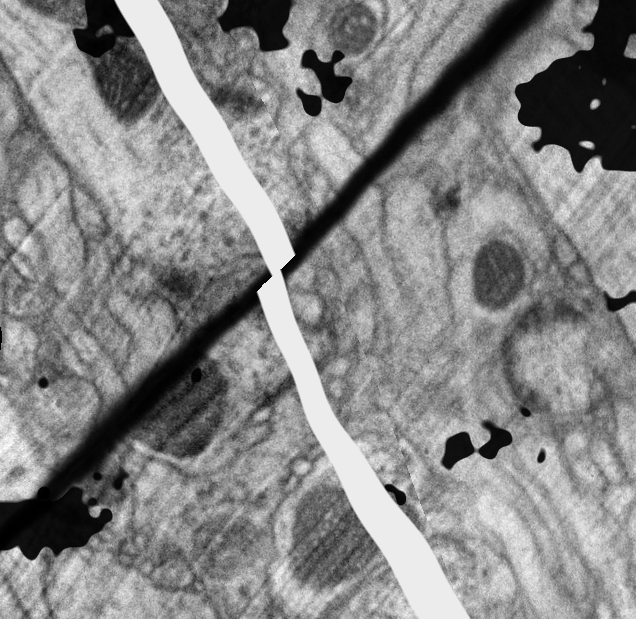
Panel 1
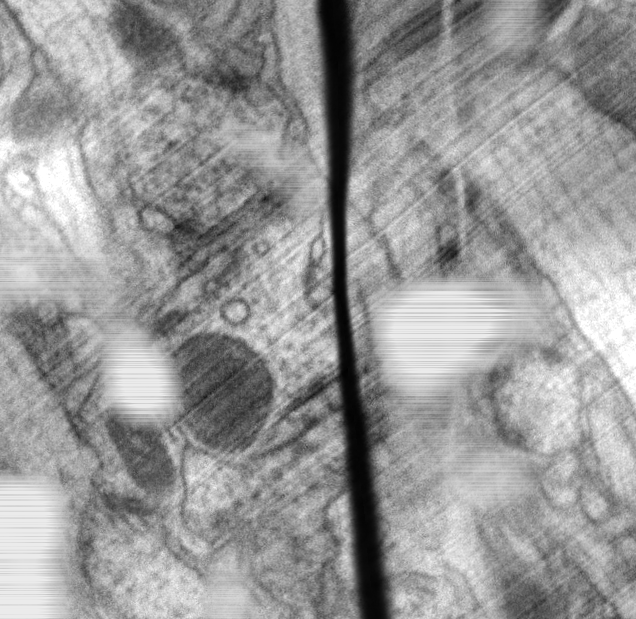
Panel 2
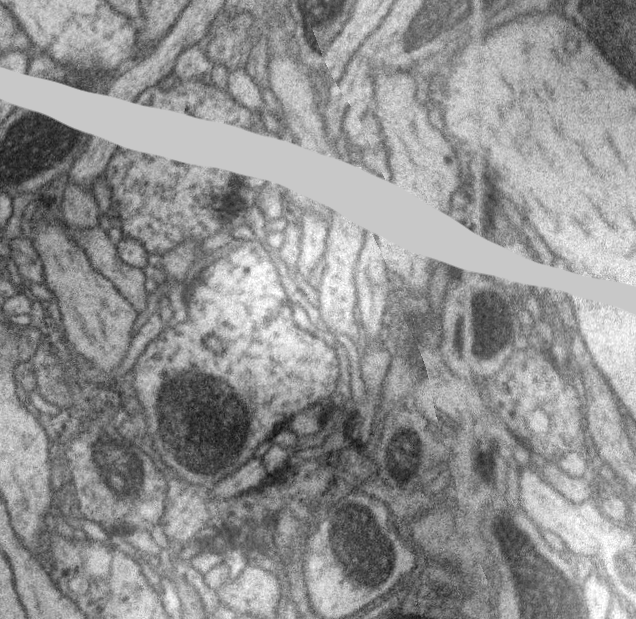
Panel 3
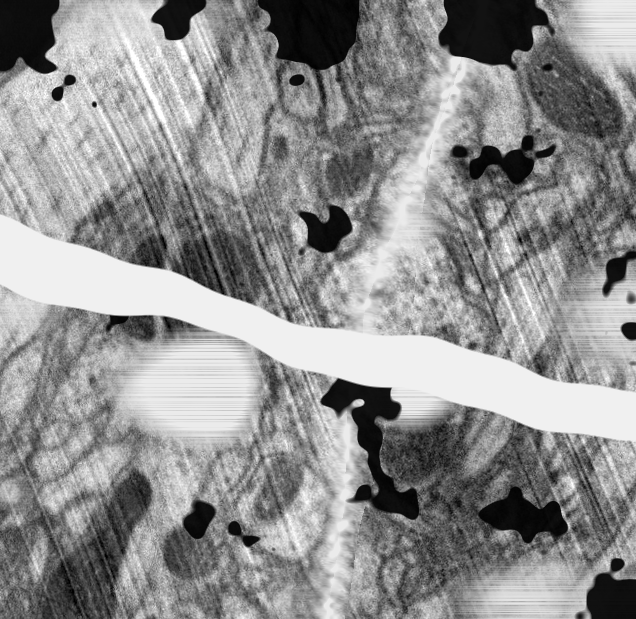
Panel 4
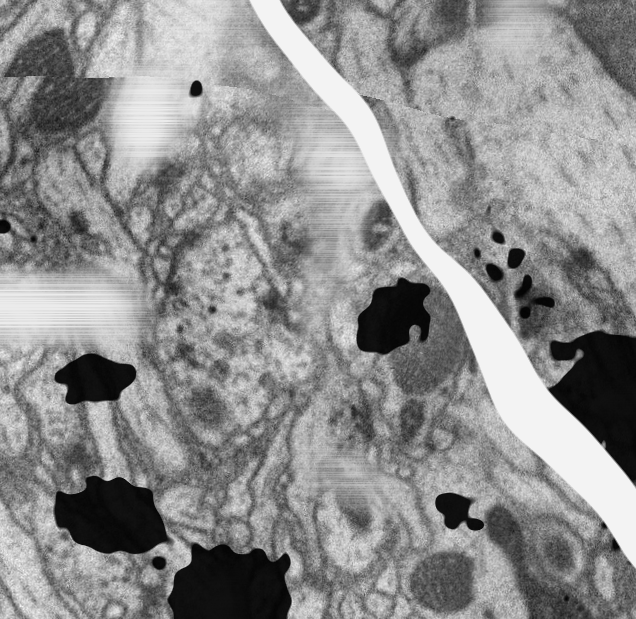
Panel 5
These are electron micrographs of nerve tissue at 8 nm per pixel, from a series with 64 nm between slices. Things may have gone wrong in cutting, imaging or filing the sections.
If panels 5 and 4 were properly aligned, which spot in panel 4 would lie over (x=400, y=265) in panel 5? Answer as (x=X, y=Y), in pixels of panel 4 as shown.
(x=258, y=206)

